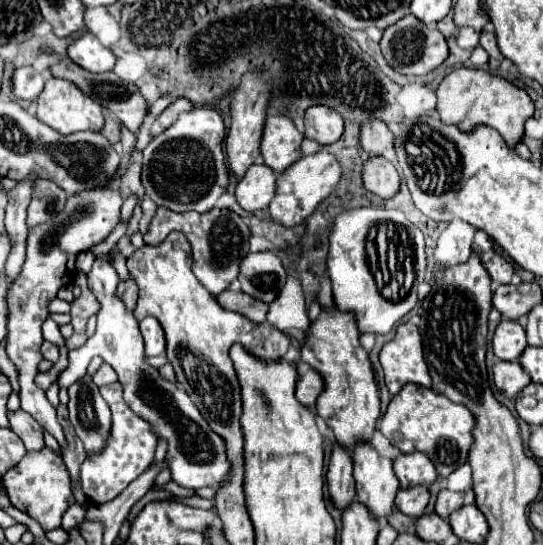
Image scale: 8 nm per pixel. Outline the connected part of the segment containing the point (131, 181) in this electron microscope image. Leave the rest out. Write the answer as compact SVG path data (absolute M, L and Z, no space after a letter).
M139 156L131 162L131 166L125 170L127 174L121 178L121 192L123 196L129 196L131 192L139 196L139 200L143 198L143 186L141 186L141 164L139 164Z

